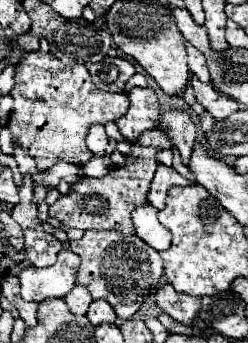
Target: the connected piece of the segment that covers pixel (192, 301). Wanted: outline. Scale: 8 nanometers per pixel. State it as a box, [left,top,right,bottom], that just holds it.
[156,284,200,324]

